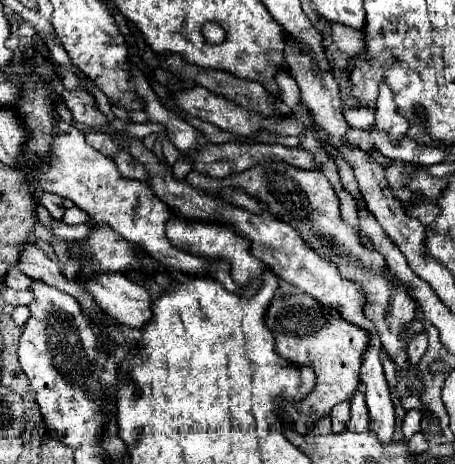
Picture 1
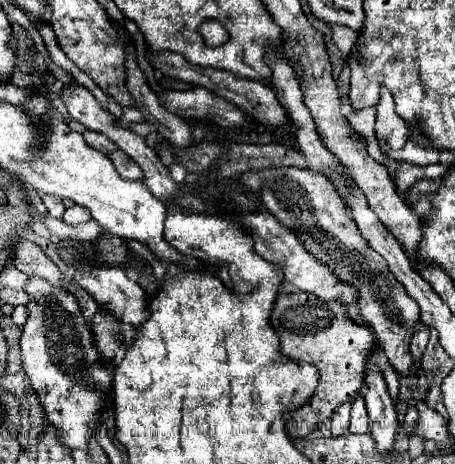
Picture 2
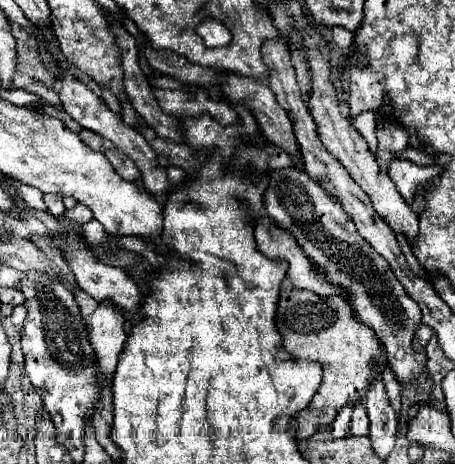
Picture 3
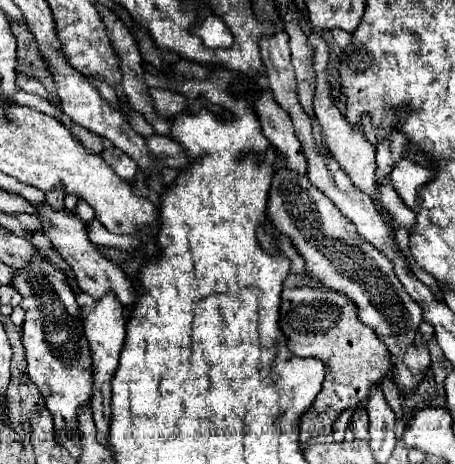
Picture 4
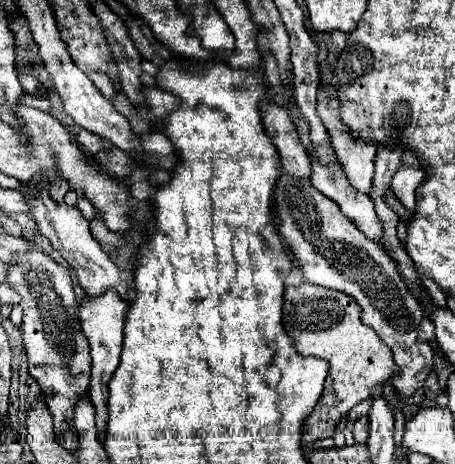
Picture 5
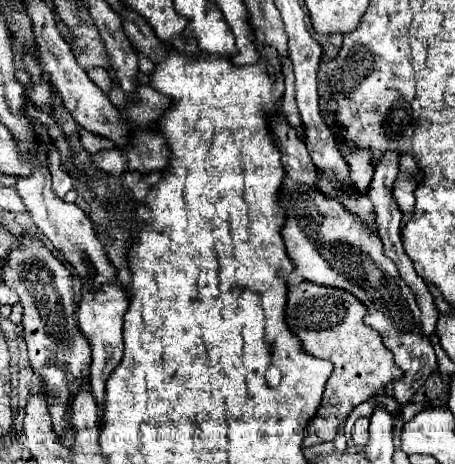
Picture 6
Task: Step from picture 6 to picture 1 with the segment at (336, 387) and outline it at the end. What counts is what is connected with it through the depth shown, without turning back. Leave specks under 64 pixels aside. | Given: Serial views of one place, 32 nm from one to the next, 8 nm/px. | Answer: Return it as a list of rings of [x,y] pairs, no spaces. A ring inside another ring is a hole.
[[[308,294],[292,296],[274,296],[268,314],[266,326],[276,336],[276,352],[294,362],[308,364],[316,370],[316,388],[300,404],[288,402],[284,412],[290,416],[294,430],[298,434],[308,434],[318,420],[328,416],[332,408],[344,400],[352,398],[352,392],[360,388],[360,368],[364,360],[364,348],[368,346],[368,334],[354,324],[348,324],[340,312],[324,308],[316,298]]]

